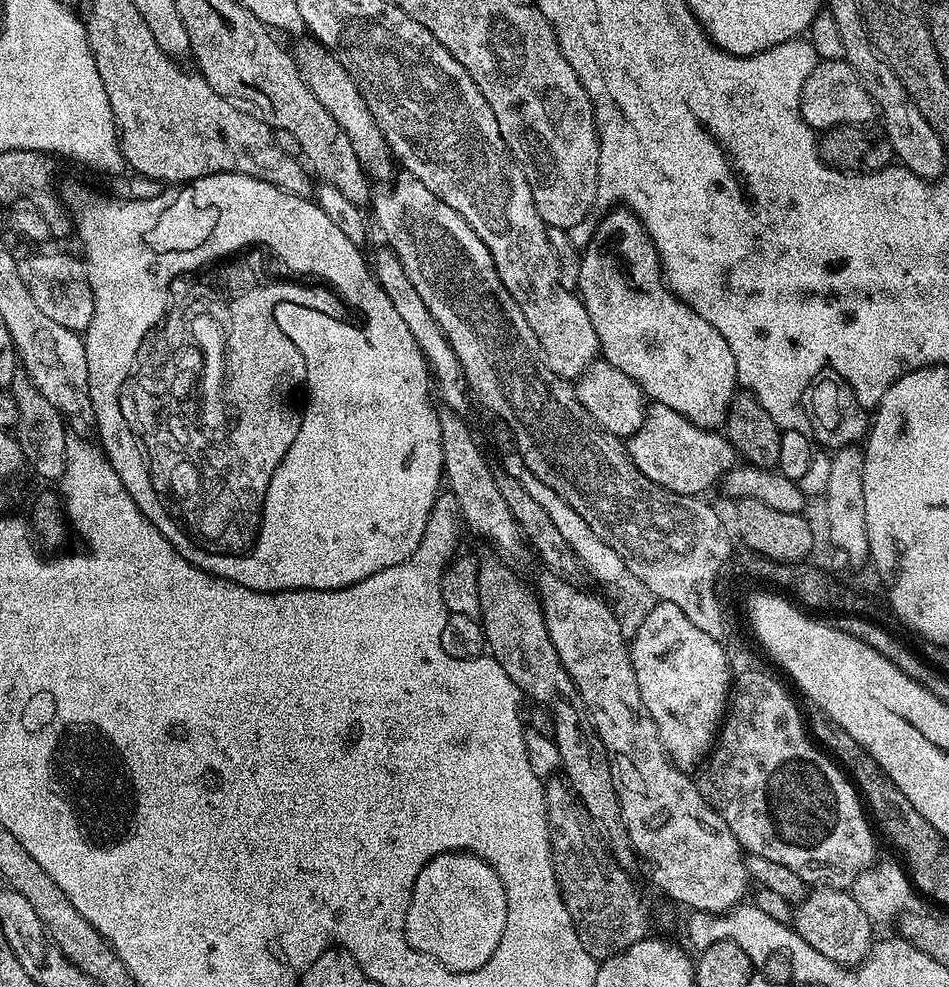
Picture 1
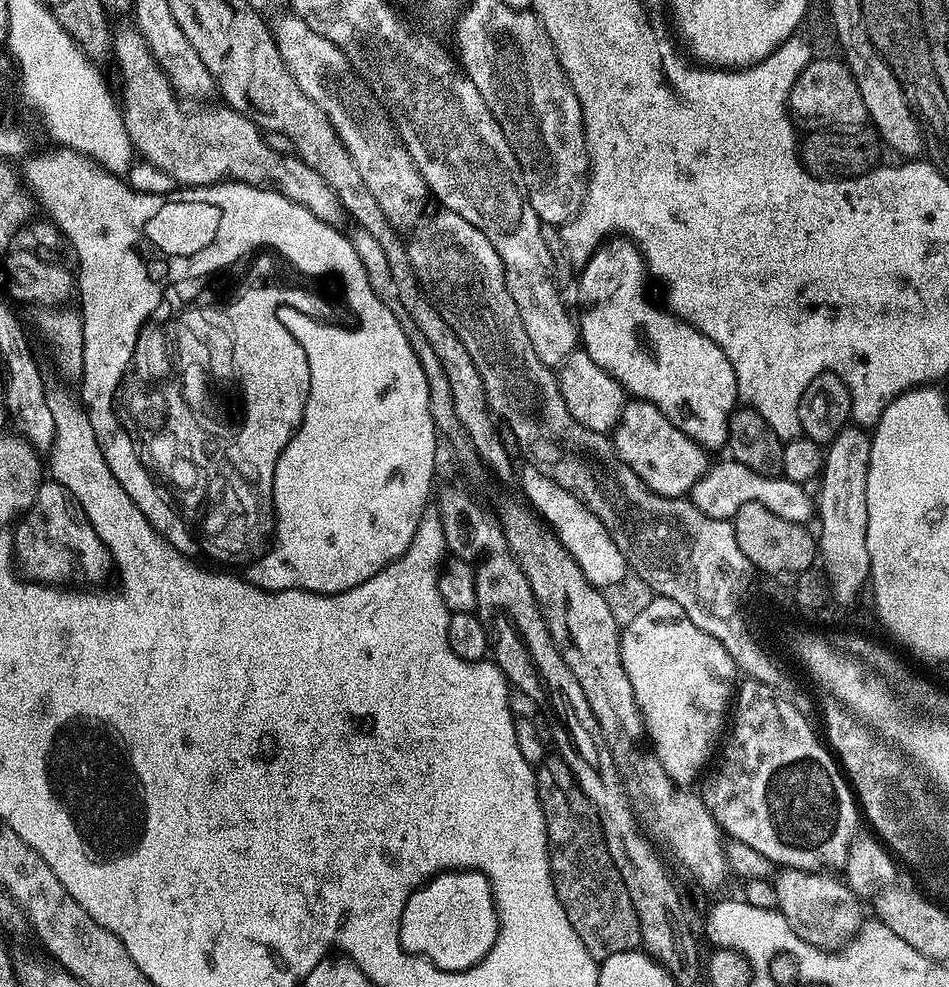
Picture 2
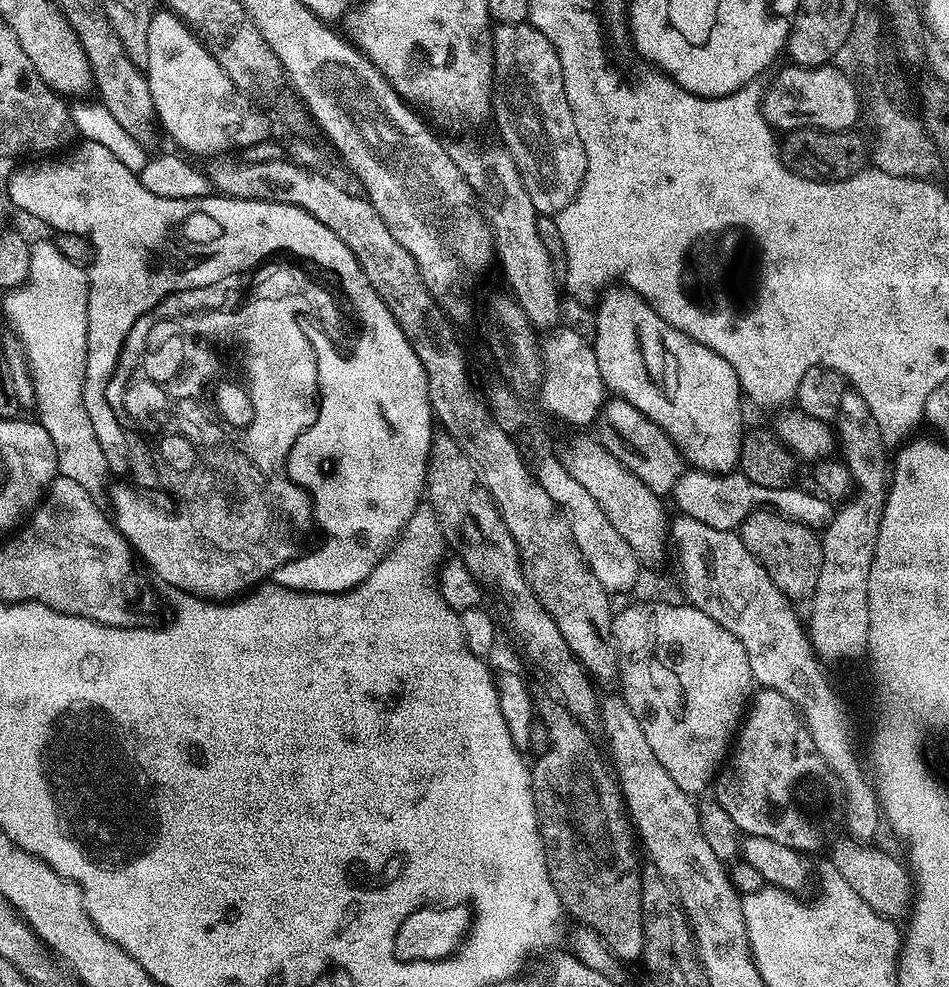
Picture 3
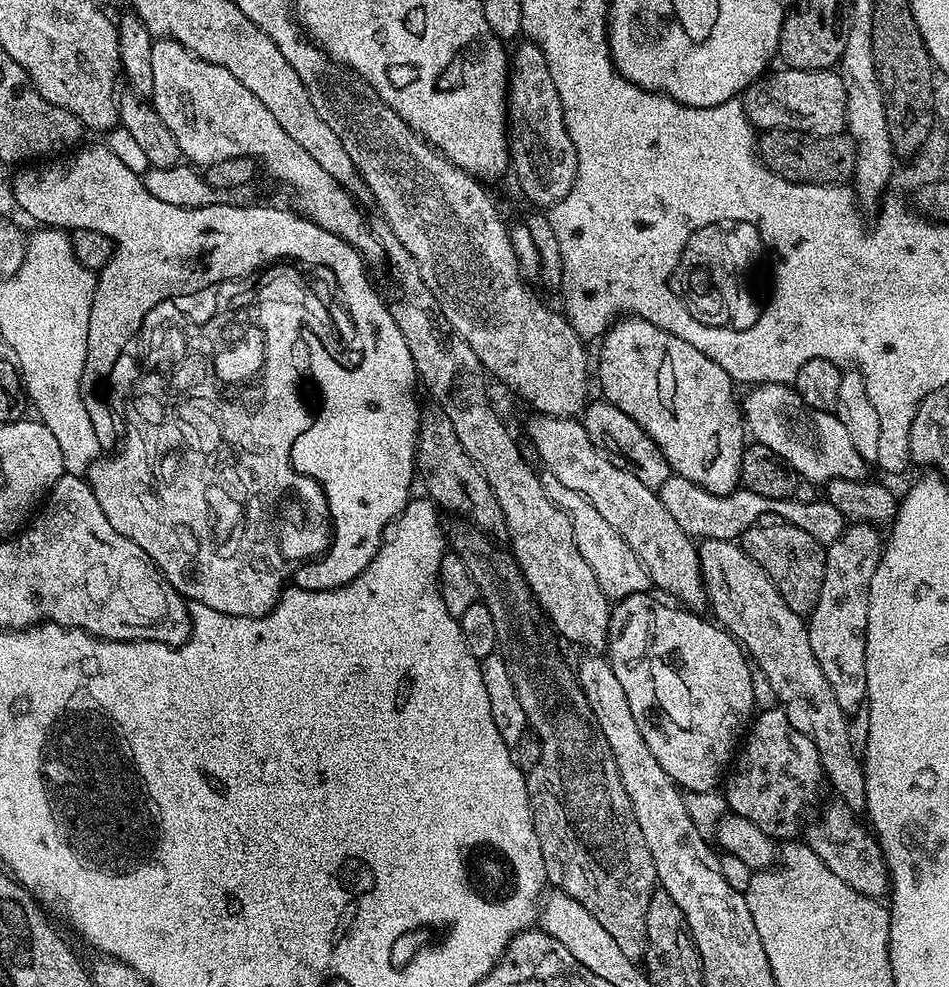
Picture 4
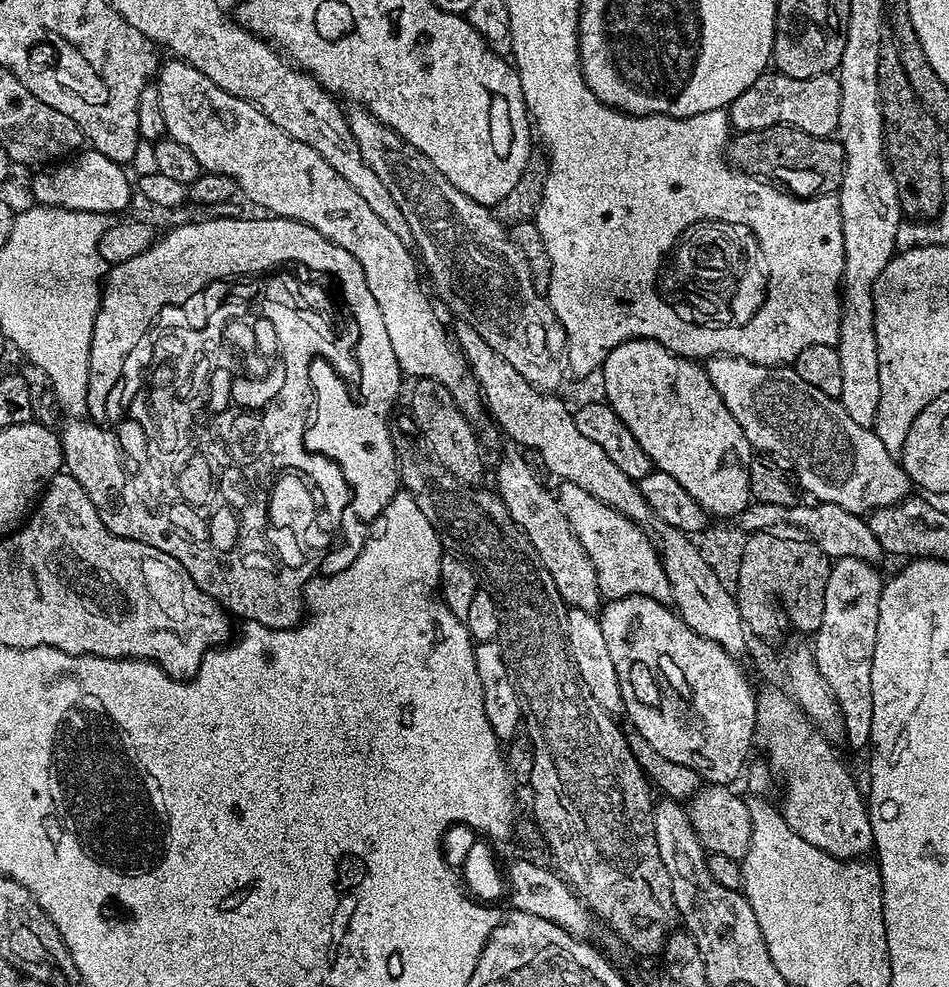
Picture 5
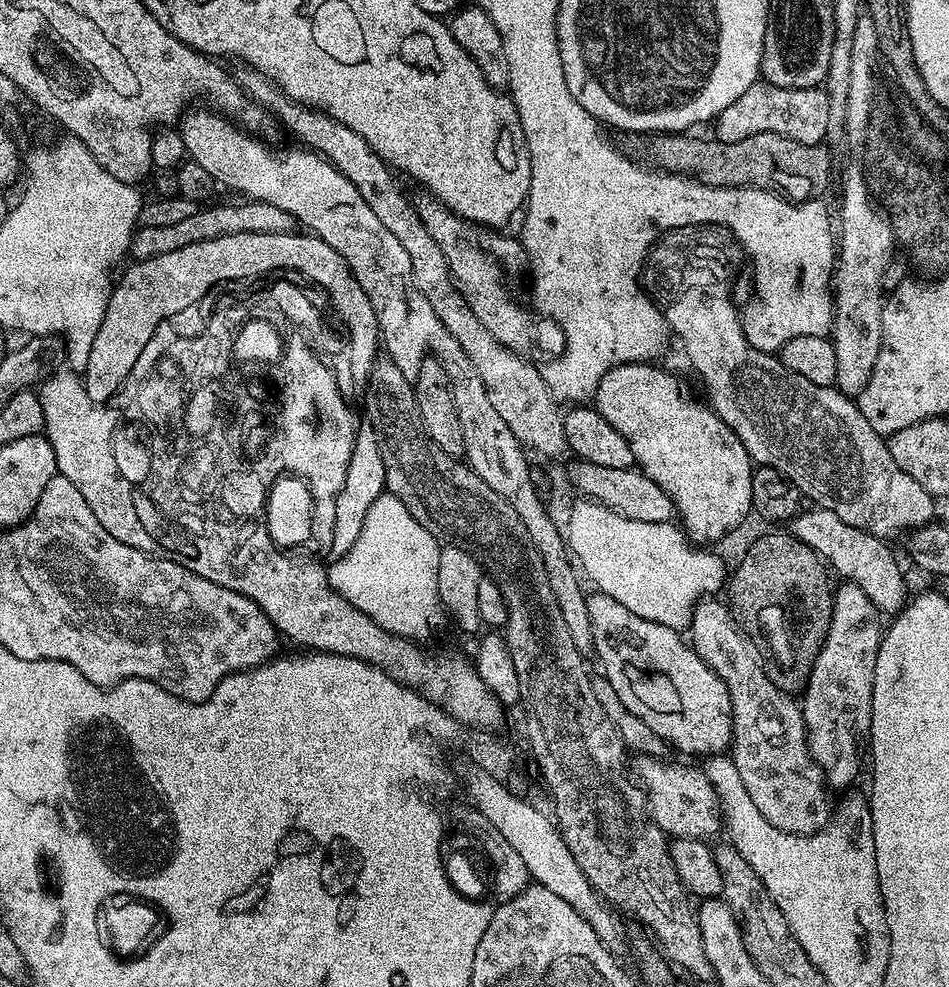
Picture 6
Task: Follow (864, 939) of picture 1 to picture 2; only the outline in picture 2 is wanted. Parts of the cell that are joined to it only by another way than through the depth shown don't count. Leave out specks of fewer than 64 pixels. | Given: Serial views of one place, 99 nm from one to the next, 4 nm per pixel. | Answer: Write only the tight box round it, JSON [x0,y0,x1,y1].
[774,867,861,950]

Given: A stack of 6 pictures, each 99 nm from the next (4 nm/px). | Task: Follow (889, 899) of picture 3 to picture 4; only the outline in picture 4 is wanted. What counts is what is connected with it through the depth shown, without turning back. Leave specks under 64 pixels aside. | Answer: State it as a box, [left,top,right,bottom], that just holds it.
[806,802,890,898]

